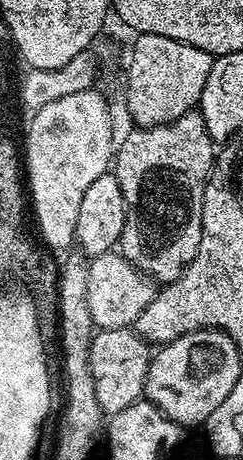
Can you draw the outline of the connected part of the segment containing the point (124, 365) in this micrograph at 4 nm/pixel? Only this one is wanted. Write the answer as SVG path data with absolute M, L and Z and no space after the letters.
M131 327L100 330L92 338L89 365L93 385L97 389L97 401L104 413L108 416L116 415L131 403L140 402L147 386L147 374L152 354L152 348L147 340L135 334Z

